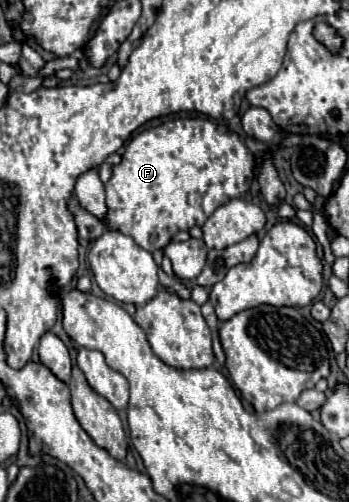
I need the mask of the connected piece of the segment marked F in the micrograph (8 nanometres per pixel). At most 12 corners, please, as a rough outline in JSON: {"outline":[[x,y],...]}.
{"outline":[[227,125],[135,133],[103,221],[79,237],[111,227],[153,253],[247,193],[255,159]]}

